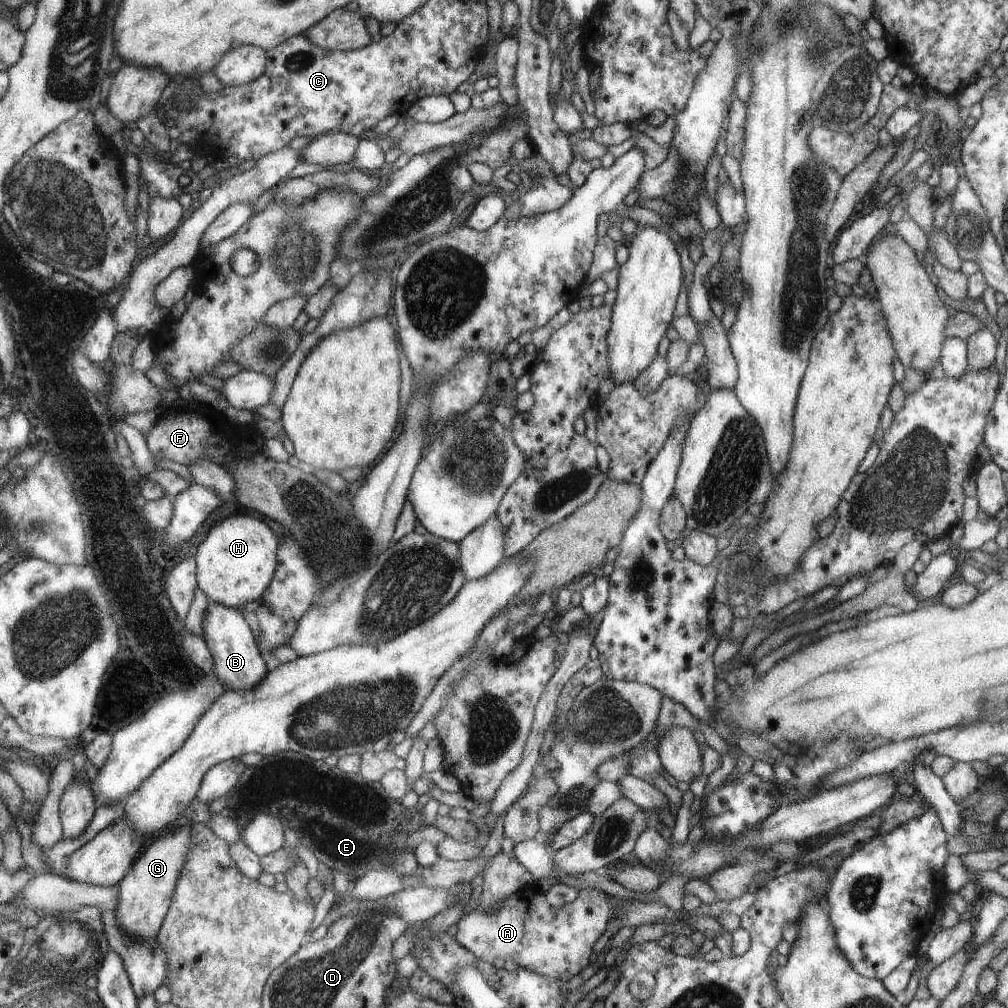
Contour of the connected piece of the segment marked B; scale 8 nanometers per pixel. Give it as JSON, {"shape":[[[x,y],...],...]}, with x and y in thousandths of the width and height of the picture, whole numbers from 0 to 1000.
{"shape":[[[209,598],[200,609],[199,631],[210,649],[210,666],[222,677],[224,685],[247,685],[262,673],[263,657],[257,651],[249,625],[245,623],[239,609],[231,603]]]}

